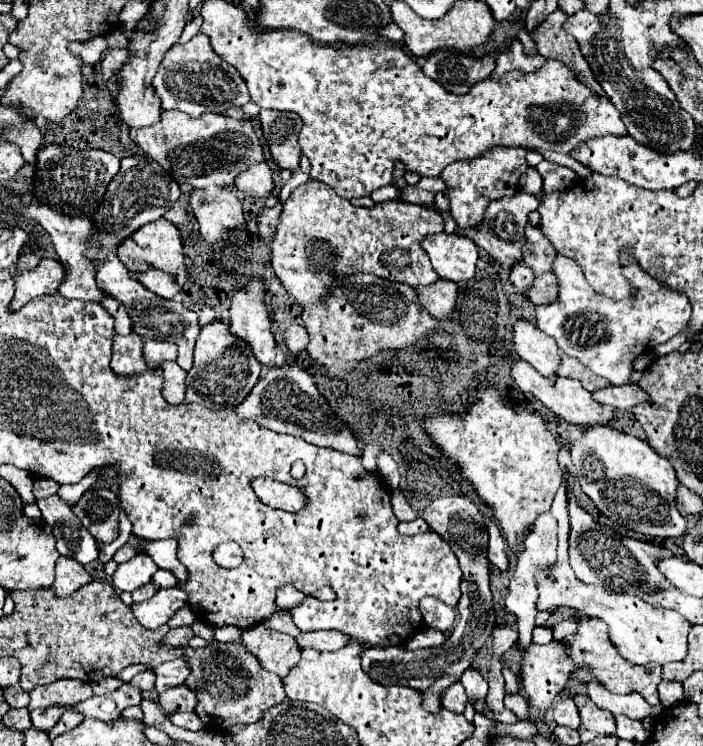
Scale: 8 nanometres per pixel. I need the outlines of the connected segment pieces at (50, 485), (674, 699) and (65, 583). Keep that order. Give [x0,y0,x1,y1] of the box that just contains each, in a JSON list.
[[34,478,60,498],[658,680,684,706],[54,556,92,596]]

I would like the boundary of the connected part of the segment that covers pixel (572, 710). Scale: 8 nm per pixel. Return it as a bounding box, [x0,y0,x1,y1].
[552,698,580,728]

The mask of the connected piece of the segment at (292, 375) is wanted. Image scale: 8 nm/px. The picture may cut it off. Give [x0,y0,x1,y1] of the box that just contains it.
[234,364,360,454]

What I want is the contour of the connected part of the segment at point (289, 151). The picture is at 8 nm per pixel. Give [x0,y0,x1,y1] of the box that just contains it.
[258,110,302,170]

